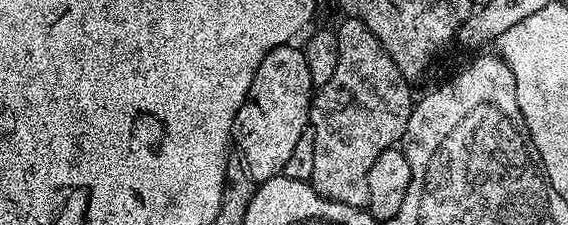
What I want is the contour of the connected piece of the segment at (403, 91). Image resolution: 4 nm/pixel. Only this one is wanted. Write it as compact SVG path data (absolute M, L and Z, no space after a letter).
M346 17L344 21L345 23L339 28L336 27L335 30L339 40L339 64L335 68L331 80L327 80L327 84L316 87L313 103L309 105L309 126L313 129L315 142L315 168L312 169L309 182L313 190L319 192L321 198L335 200L341 204L351 204L351 208L365 208L369 205L367 200L367 172L371 172L371 164L375 164L375 160L379 160L379 152L394 149L404 139L407 132L407 120L411 120L415 94L409 91L412 90L411 84L403 76L403 72L399 72L399 68L395 68L395 60L391 60L391 56L383 48L383 44L379 44L379 40L375 40L375 32L371 32L371 28L367 28L367 24L363 24L363 20L358 18Z

